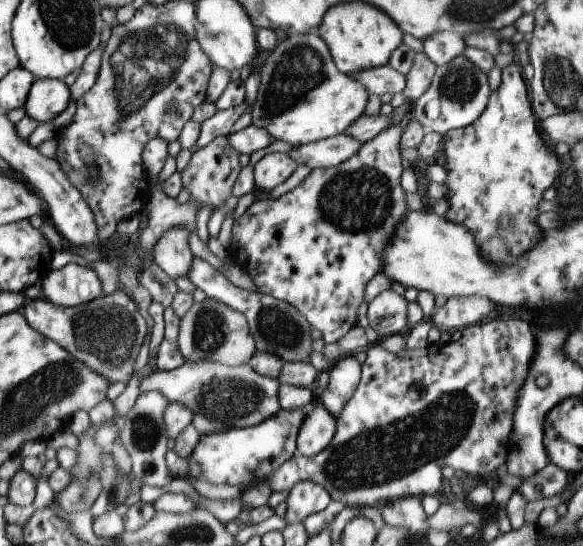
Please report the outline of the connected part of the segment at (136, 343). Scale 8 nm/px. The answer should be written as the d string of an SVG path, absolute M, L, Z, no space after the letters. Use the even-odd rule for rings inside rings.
M120 289L112 295L102 295L94 301L72 308L54 305L45 298L28 299L22 312L28 325L38 333L56 341L72 357L112 382L126 381L131 377L148 329L135 301Z

